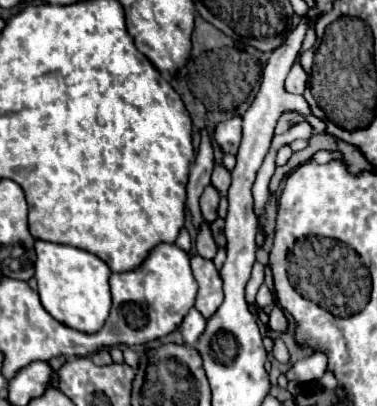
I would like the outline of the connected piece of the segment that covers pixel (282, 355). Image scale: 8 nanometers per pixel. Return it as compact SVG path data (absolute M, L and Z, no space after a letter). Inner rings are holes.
M275 338L275 346L273 346L273 358L275 358L277 362L281 362L281 364L287 364L287 362L291 360L289 350L285 348L285 344L283 344L283 340L281 340L281 338Z

